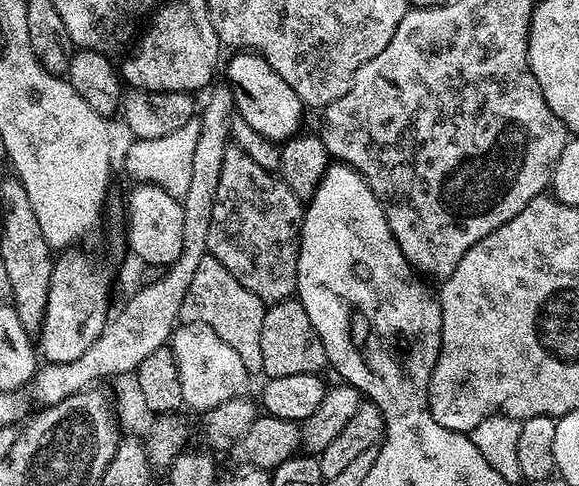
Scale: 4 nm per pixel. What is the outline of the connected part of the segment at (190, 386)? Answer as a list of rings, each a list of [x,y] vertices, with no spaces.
[[[180,323],[171,334],[169,347],[180,376],[181,398],[187,408],[196,408],[199,414],[205,414],[210,408],[221,406],[221,402],[248,395],[249,373],[241,357],[222,338],[217,338],[217,333],[209,330],[209,326]]]

